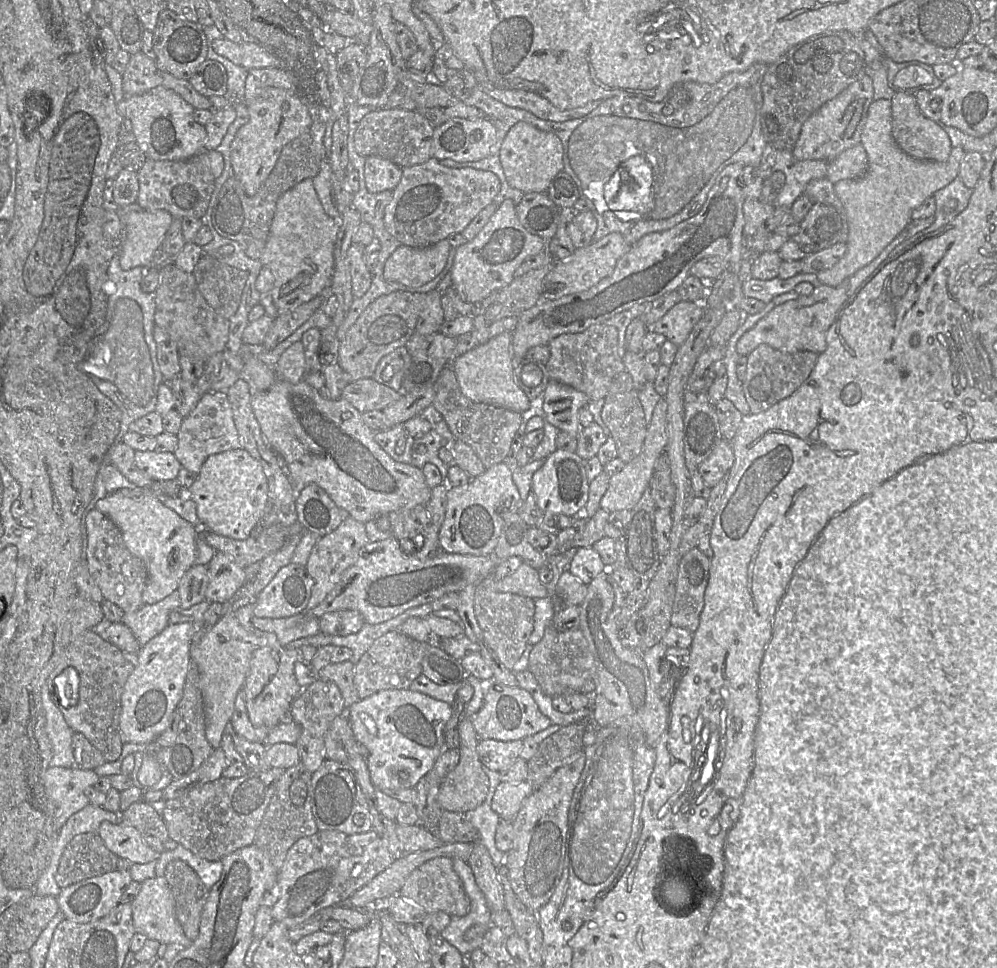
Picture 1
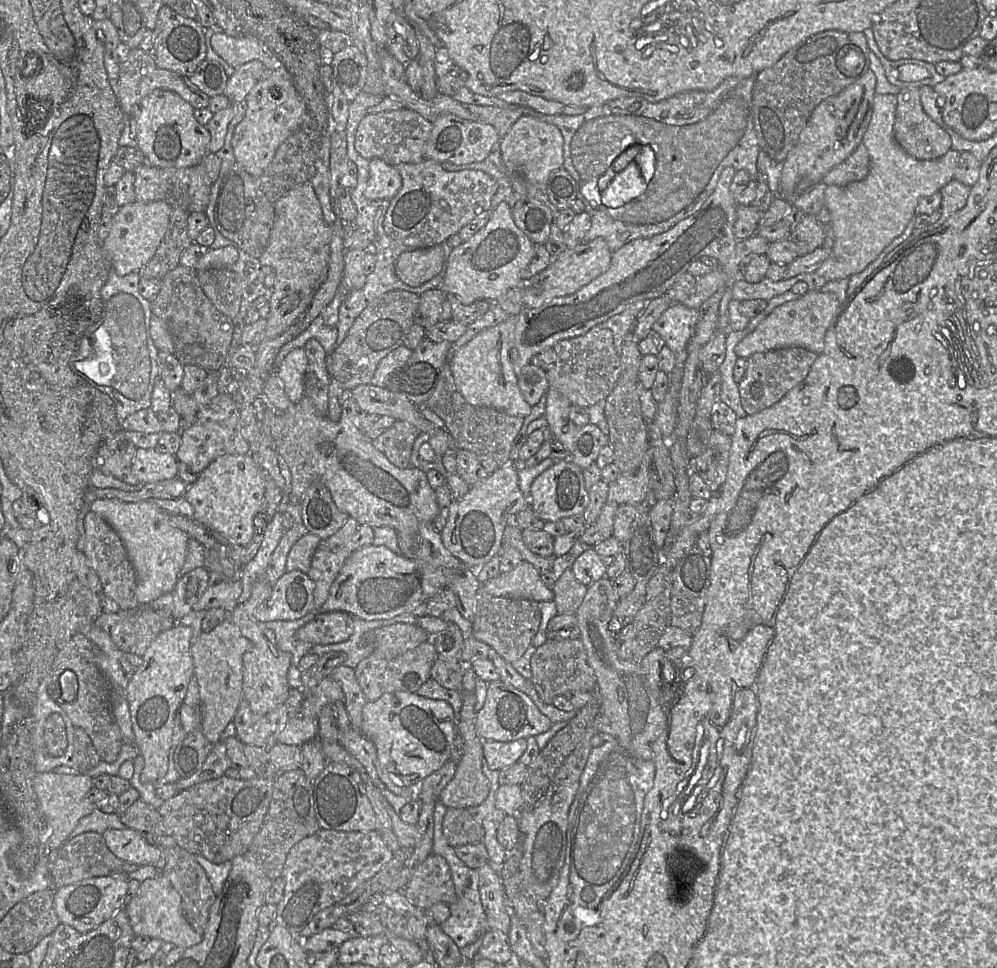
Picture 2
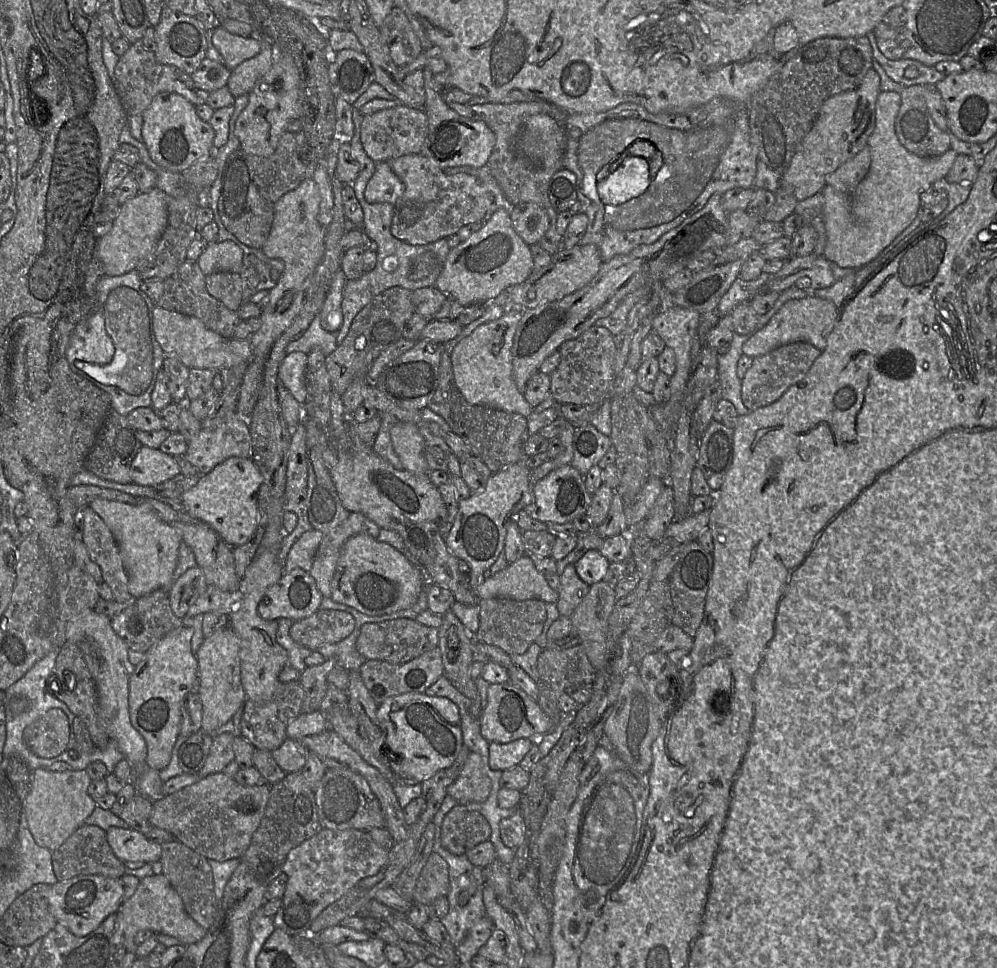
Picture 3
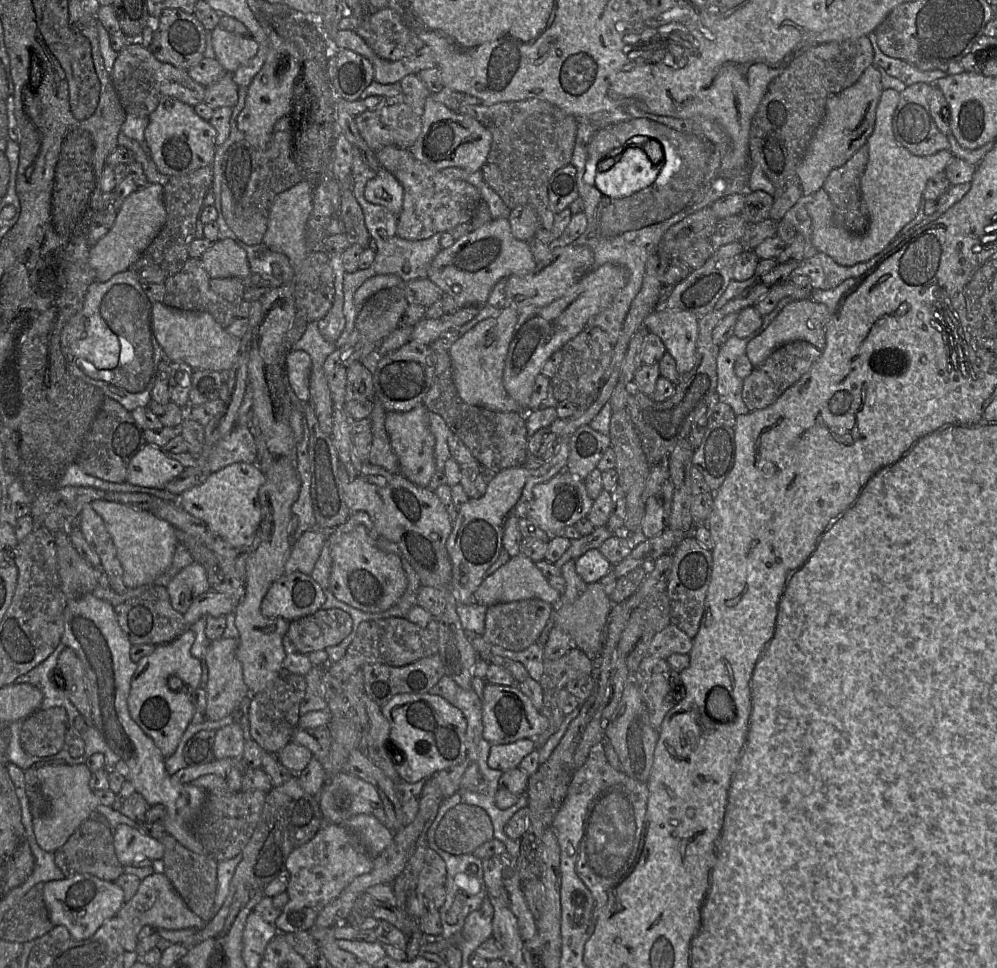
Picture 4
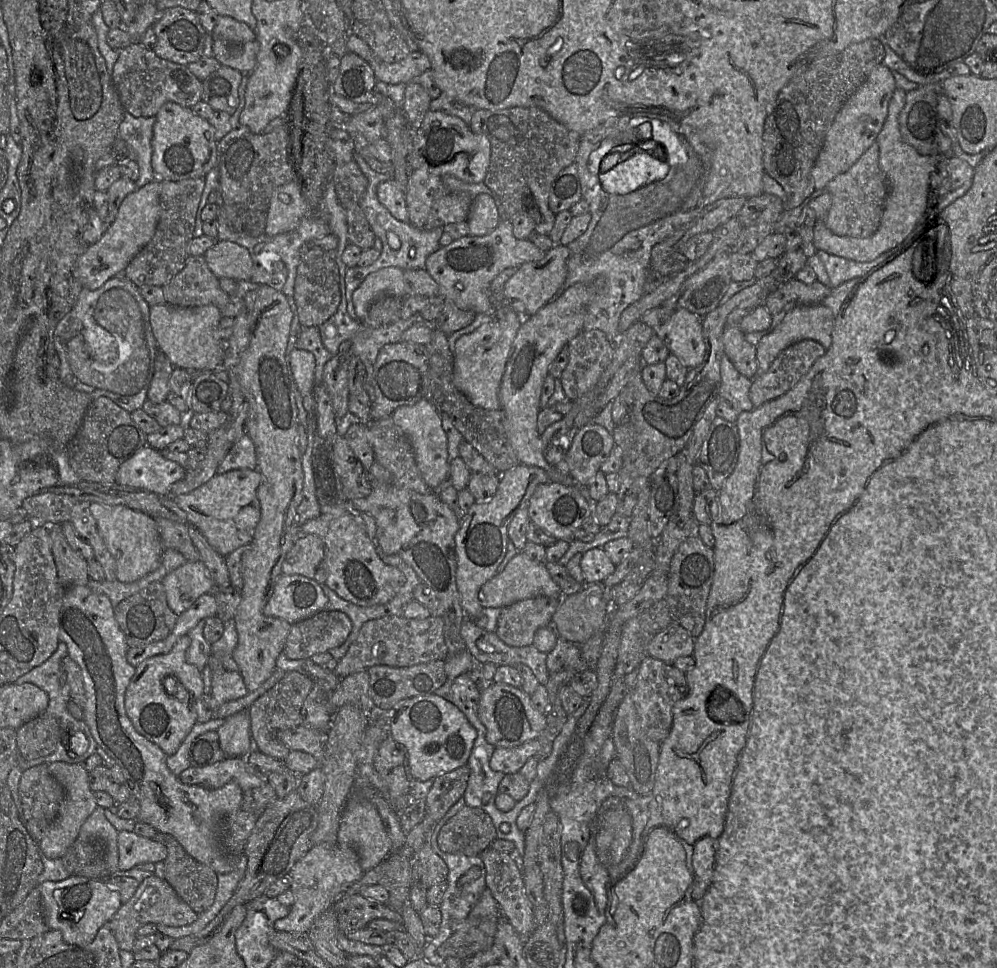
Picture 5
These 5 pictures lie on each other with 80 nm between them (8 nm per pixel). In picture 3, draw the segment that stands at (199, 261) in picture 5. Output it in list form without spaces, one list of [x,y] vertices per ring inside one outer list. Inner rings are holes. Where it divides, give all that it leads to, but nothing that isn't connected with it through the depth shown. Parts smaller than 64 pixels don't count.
[[[186,260],[167,279],[164,280],[164,292],[156,305],[184,315],[200,319],[206,327],[224,338],[233,338],[234,331],[241,320],[237,311],[230,310],[221,301],[209,294],[206,288],[206,275],[197,261]]]

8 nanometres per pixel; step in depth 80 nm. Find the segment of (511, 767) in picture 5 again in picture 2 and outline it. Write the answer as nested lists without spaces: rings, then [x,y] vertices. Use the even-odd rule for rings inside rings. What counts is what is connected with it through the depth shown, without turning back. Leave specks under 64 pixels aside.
[[[521,738],[509,742],[484,740],[482,745],[483,757],[492,770],[502,770],[519,762],[527,747],[527,740]]]

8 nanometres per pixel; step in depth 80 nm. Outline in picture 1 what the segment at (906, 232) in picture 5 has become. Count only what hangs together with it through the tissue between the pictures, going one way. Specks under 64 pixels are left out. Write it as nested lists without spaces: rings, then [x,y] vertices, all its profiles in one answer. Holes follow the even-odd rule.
[[[889,99],[873,100],[870,104],[860,143],[867,154],[866,173],[860,178],[845,179],[834,184],[834,192],[845,213],[849,231],[844,256],[830,269],[816,274],[819,282],[829,287],[846,283],[905,230],[911,221],[912,212],[958,177],[960,164],[966,153],[959,147],[952,147],[945,162],[921,161],[908,156],[893,139]]]

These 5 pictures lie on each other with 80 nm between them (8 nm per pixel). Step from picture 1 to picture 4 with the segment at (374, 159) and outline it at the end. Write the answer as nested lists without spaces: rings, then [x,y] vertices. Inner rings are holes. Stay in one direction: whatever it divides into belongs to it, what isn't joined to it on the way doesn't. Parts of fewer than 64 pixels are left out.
[[[380,168],[374,178],[370,179],[364,190],[365,199],[373,204],[388,208],[393,214],[398,215],[403,206],[404,189],[398,179],[385,168]]]

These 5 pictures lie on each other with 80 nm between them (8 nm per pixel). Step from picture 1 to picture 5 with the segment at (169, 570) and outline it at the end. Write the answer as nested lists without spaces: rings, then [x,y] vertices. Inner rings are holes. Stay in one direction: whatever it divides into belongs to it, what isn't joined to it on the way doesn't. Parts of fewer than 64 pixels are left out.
[[[90,504],[98,533],[116,562],[116,577],[121,583],[133,583],[155,571],[161,565],[164,548],[156,520],[125,505]]]

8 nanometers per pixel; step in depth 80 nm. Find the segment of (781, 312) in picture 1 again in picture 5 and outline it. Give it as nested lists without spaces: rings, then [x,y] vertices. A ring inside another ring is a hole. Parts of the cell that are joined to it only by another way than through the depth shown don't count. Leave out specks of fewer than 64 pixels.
[[[822,304],[795,306],[773,331],[763,336],[756,345],[757,371],[755,377],[764,374],[783,350],[802,340],[813,340],[821,344],[825,350],[829,349],[832,344],[834,319],[832,311]]]

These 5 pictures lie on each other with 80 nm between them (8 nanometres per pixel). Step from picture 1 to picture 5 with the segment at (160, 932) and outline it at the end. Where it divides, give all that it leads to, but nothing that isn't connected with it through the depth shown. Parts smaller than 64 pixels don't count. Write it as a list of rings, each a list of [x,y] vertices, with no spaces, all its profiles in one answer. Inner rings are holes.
[[[155,876],[145,878],[138,886],[132,898],[122,904],[116,914],[109,921],[109,928],[115,936],[119,948],[125,951],[132,951],[137,930],[147,923],[164,925],[170,927],[181,927],[195,922],[198,914],[185,903],[163,878]]]

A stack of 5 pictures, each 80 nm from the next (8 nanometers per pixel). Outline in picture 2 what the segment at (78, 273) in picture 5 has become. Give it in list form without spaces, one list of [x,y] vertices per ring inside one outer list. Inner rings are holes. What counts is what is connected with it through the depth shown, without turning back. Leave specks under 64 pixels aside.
[[[135,200],[120,207],[113,216],[113,226],[108,237],[103,240],[104,250],[112,270],[124,276],[140,271],[154,256],[169,227],[172,207],[165,201],[149,203]]]

